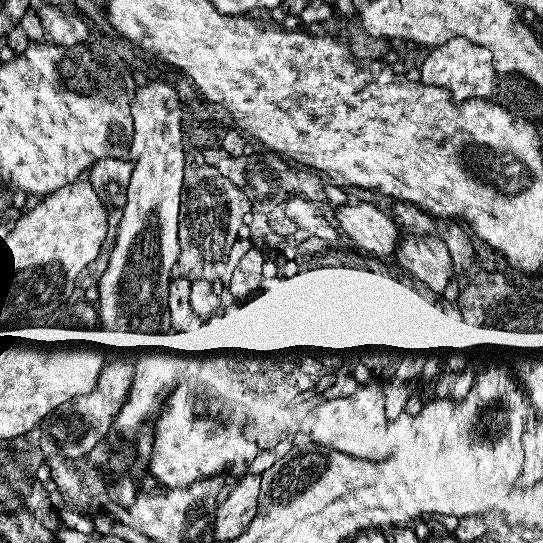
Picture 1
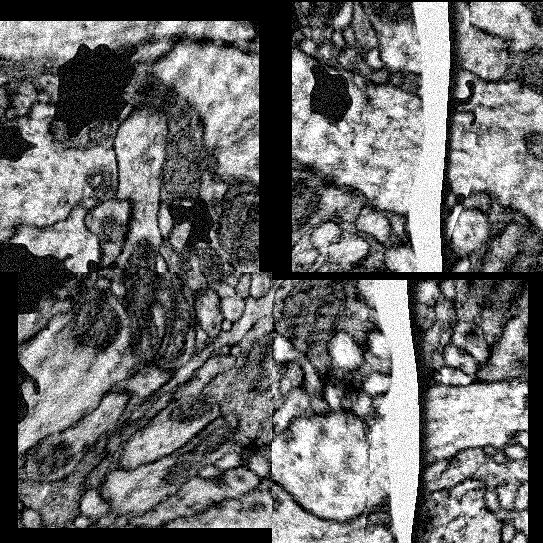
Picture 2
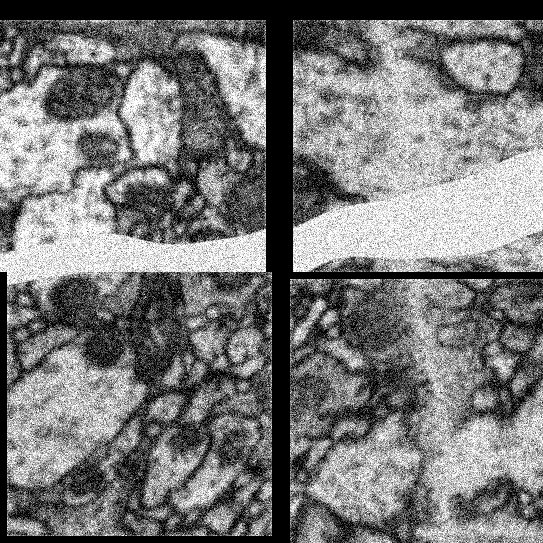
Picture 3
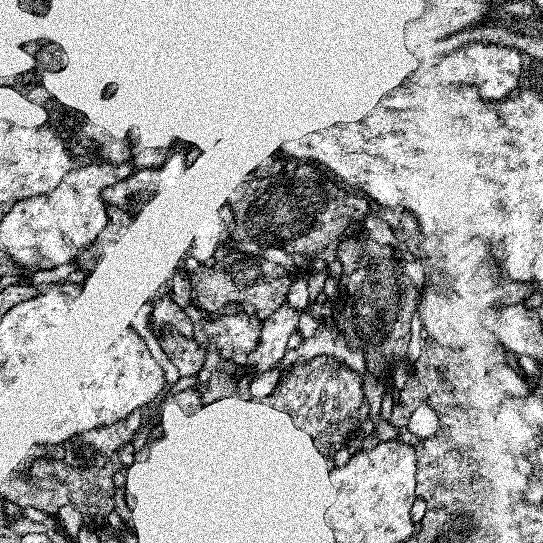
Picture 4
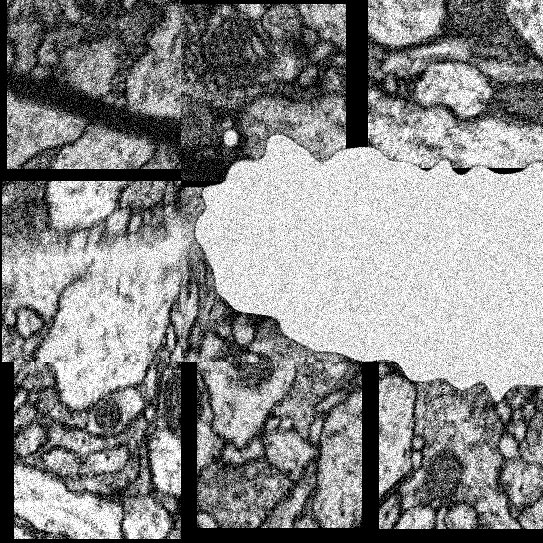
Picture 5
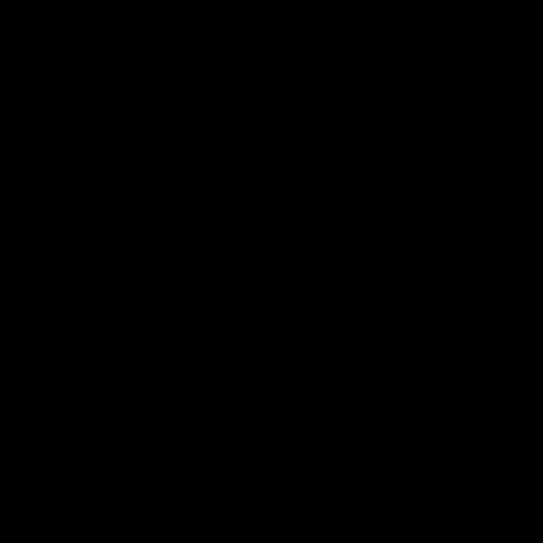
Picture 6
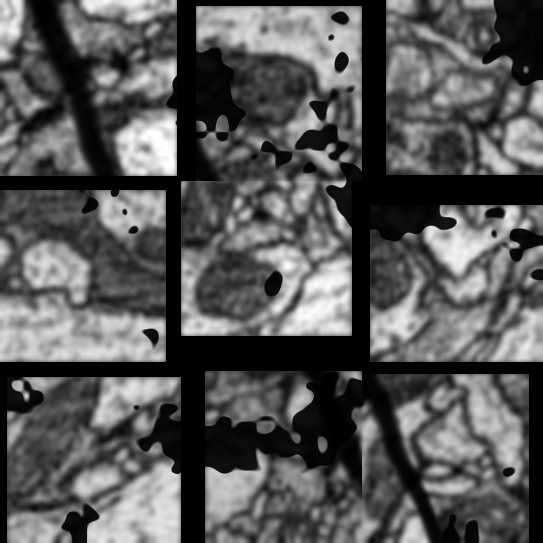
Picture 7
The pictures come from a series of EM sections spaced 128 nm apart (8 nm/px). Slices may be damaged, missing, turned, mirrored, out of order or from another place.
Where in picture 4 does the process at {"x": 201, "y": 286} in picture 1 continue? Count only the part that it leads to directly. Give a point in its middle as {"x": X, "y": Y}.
{"x": 275, "y": 331}

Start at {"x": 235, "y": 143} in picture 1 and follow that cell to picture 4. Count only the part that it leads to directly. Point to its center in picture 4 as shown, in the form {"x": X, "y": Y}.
{"x": 268, "y": 166}

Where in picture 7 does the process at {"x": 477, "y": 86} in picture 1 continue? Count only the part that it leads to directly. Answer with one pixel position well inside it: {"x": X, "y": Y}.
{"x": 52, "y": 264}

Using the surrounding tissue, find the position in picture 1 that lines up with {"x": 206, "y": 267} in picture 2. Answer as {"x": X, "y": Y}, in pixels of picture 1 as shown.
{"x": 217, "y": 202}

